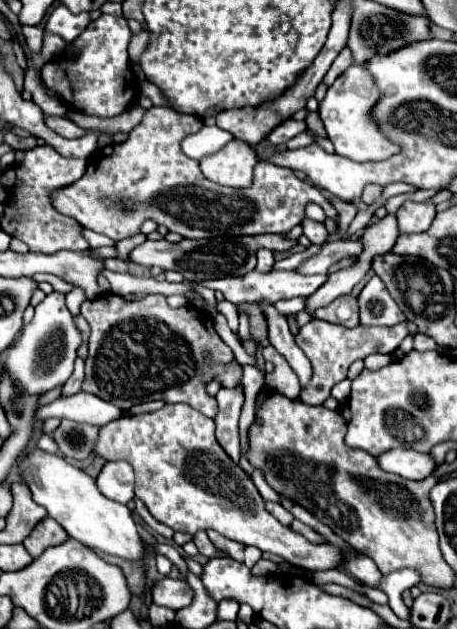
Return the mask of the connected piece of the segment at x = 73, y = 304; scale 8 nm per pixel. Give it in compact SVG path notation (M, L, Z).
M73 287L73 291L69 291L65 297L67 297L67 299L65 299L67 309L69 309L73 315L79 315L79 307L81 307L81 303L85 301L83 289L81 289L81 287Z

